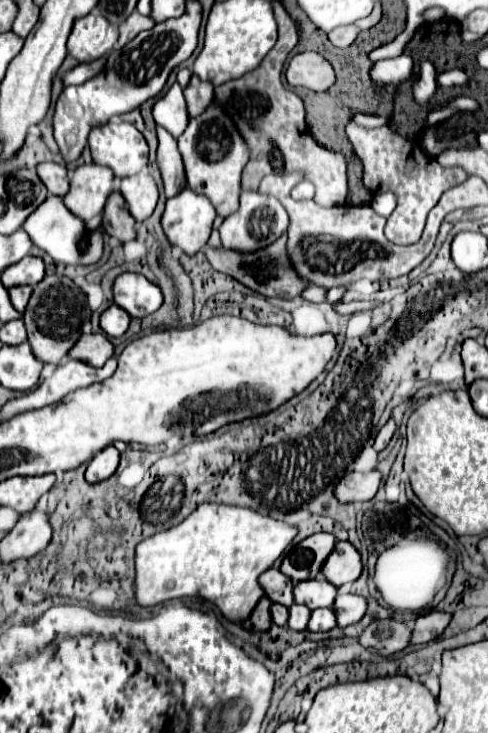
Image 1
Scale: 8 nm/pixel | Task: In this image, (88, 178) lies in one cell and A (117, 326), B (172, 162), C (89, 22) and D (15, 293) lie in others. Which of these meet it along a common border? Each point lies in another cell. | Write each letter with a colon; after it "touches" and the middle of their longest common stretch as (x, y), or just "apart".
A: apart
B: apart
C: apart
D: apart

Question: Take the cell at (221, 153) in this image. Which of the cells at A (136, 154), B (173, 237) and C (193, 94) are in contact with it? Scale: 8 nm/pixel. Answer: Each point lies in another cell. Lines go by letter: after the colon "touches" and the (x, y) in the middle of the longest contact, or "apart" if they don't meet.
A: apart
B: touches (205, 197)
C: touches (203, 112)

